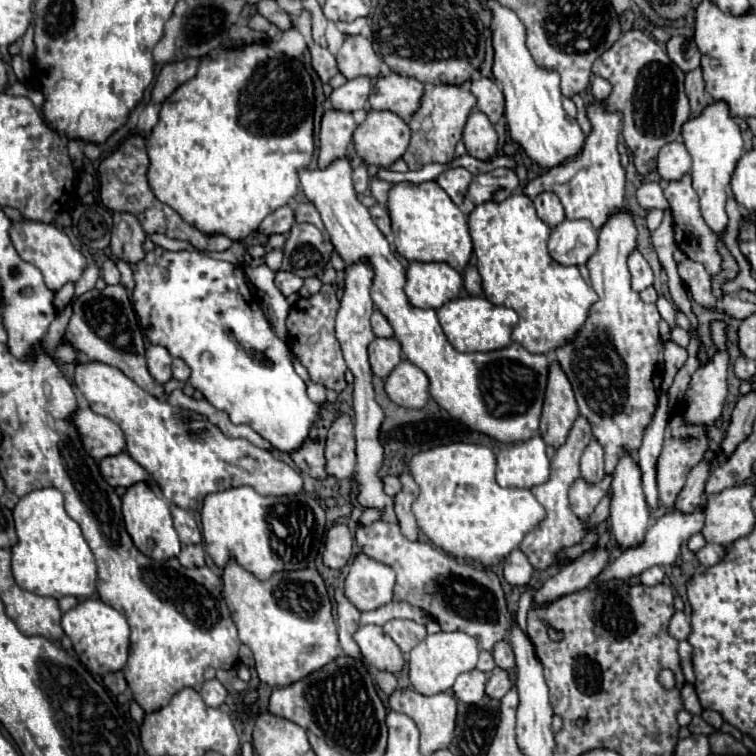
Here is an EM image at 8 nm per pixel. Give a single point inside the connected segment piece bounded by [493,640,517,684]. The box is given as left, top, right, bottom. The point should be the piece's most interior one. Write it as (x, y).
(504, 658)

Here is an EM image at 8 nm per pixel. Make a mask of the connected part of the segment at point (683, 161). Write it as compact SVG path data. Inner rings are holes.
M669 142L657 158L657 172L665 180L679 180L691 170L691 156L683 142Z

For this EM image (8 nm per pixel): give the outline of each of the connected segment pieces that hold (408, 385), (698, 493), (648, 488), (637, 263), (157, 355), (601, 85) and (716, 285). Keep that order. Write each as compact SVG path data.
M403 360L387 378L385 392L391 402L405 408L423 408L429 400L429 378L409 360Z
M709 450L703 458L703 462L699 462L687 476L687 482L681 490L681 494L677 496L675 500L675 510L679 512L685 512L685 514L691 514L695 512L701 504L703 504L703 494L705 494L705 482L709 478L709 472L711 472L711 458L713 458L713 450Z
M661 390L657 412L653 412L653 420L649 422L649 428L645 428L643 444L637 452L639 466L643 470L643 490L647 496L647 504L651 508L657 506L657 486L655 486L655 464L657 456L663 446L663 432L669 420L669 394Z
M633 252L629 256L629 272L631 272L631 286L633 290L641 292L647 286L653 286L653 270L641 252Z
M151 344L147 348L145 356L147 356L147 366L149 366L151 376L159 384L167 384L171 380L171 362L173 362L173 358L169 356L169 352L163 346Z
M595 77L591 81L591 91L594 98L597 101L601 101L610 95L612 86L607 80L601 77Z
M721 248L721 254L723 254L723 272L721 272L717 278L713 278L713 292L715 292L715 294L721 294L721 284L723 284L727 278L733 278L733 276L737 274L737 264L735 264L735 260L731 258L731 254L729 254L725 248Z

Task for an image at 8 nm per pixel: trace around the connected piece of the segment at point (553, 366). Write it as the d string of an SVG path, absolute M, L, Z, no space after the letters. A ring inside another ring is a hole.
M555 362L549 364L549 382L545 392L545 404L543 404L543 418L541 418L541 438L545 444L561 446L571 430L573 420L579 416L579 408L575 402L573 388L561 370L561 366Z

